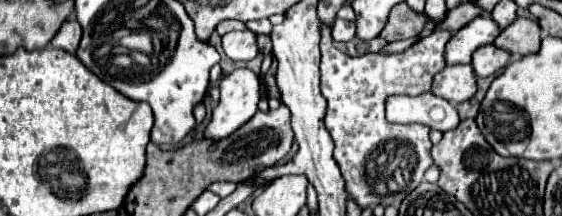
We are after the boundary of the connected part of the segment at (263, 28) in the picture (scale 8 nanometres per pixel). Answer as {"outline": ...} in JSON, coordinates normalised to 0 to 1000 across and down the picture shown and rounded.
{"outline":[[[479,88],[447,93],[436,111],[443,139],[457,148],[457,157],[479,162],[484,139],[484,111]]]}

